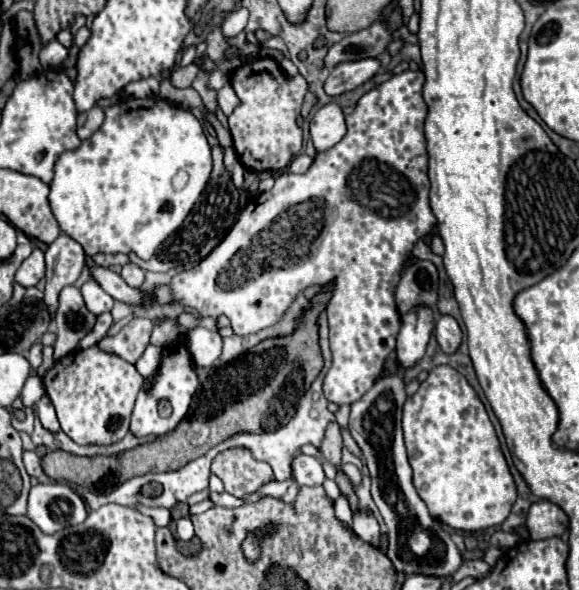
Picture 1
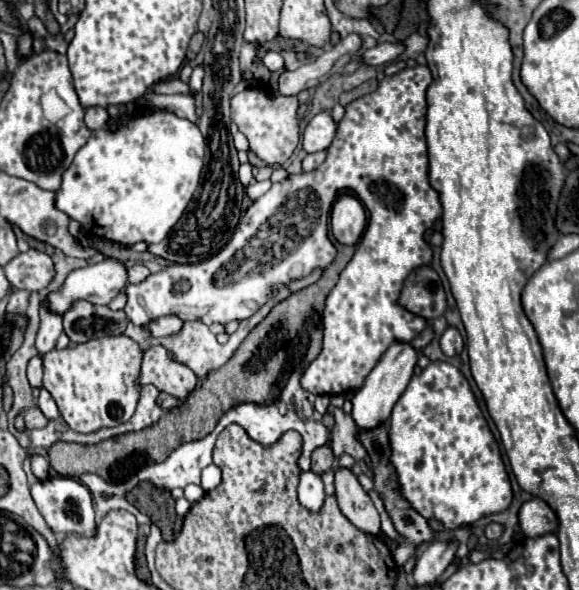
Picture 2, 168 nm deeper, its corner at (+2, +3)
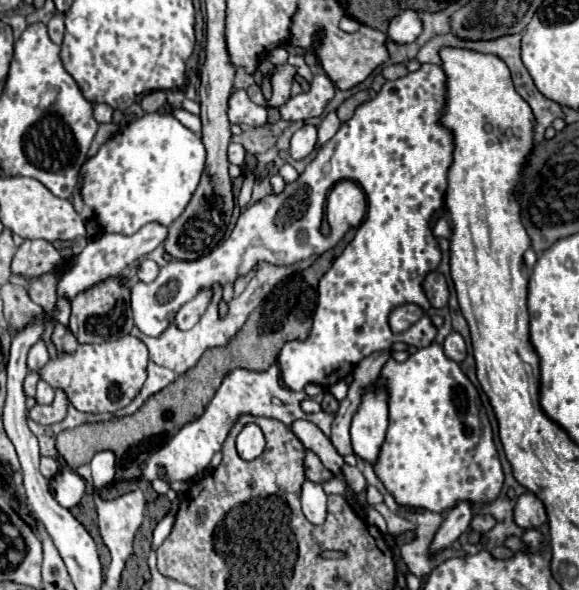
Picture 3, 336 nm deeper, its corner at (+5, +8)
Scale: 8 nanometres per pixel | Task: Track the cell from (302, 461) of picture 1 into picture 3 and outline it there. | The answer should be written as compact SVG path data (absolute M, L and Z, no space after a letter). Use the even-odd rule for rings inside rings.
M306 480L302 484L302 510L312 524L322 524L326 518L326 492L320 484Z

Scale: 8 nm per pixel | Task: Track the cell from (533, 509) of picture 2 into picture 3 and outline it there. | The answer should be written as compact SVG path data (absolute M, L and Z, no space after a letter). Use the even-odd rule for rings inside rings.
M526 492L518 498L514 506L514 522L520 528L540 528L546 520L546 508L540 498L536 498L532 492Z

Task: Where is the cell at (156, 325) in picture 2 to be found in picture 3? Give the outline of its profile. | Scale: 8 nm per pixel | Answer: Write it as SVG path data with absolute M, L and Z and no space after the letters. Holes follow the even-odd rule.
M202 290L194 300L186 302L186 304L176 312L176 316L174 316L174 326L176 326L178 330L190 330L190 328L200 320L200 316L204 314L210 298L212 298L212 292L210 292L210 290Z

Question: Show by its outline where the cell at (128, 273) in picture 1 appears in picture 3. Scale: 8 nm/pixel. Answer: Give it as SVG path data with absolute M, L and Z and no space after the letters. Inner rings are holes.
M142 260L138 266L138 280L152 282L158 274L158 264L154 260Z

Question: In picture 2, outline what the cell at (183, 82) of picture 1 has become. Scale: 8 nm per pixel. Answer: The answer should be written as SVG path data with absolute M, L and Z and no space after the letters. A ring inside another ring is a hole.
M171 79L171 81L161 81L153 87L153 93L159 93L159 95L175 95L175 93L187 93L189 91L189 85L185 85L181 79Z

